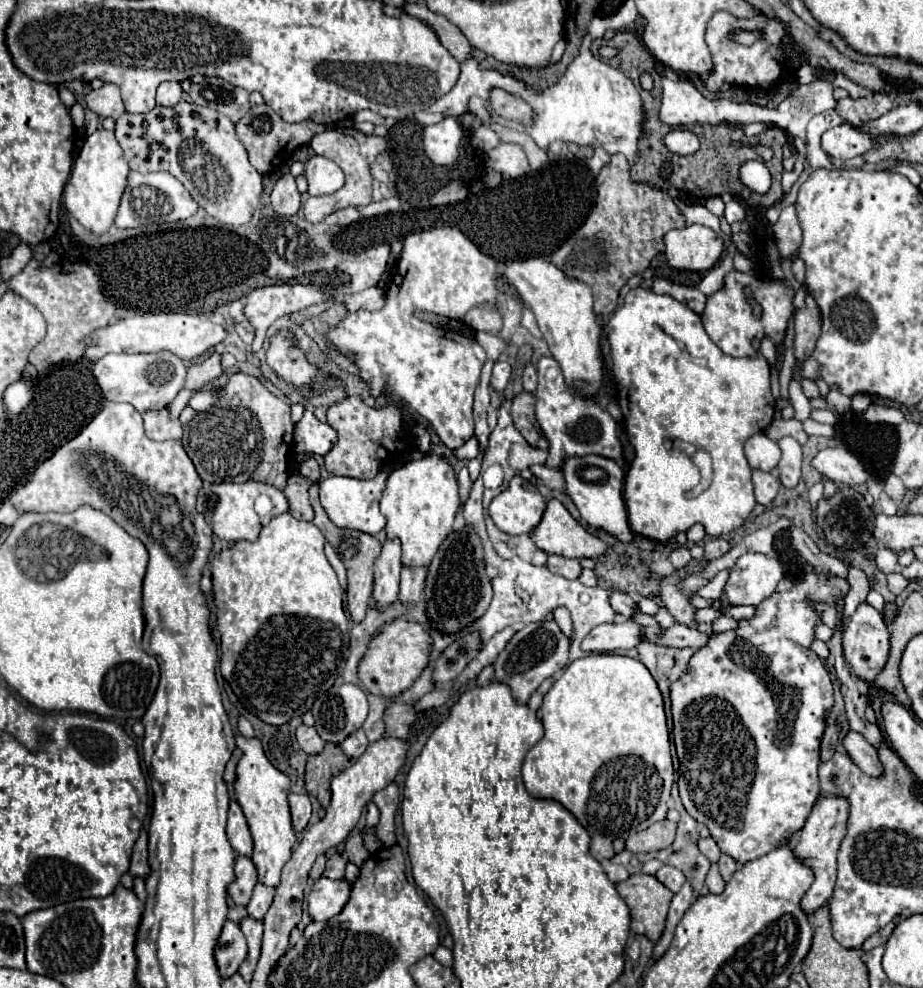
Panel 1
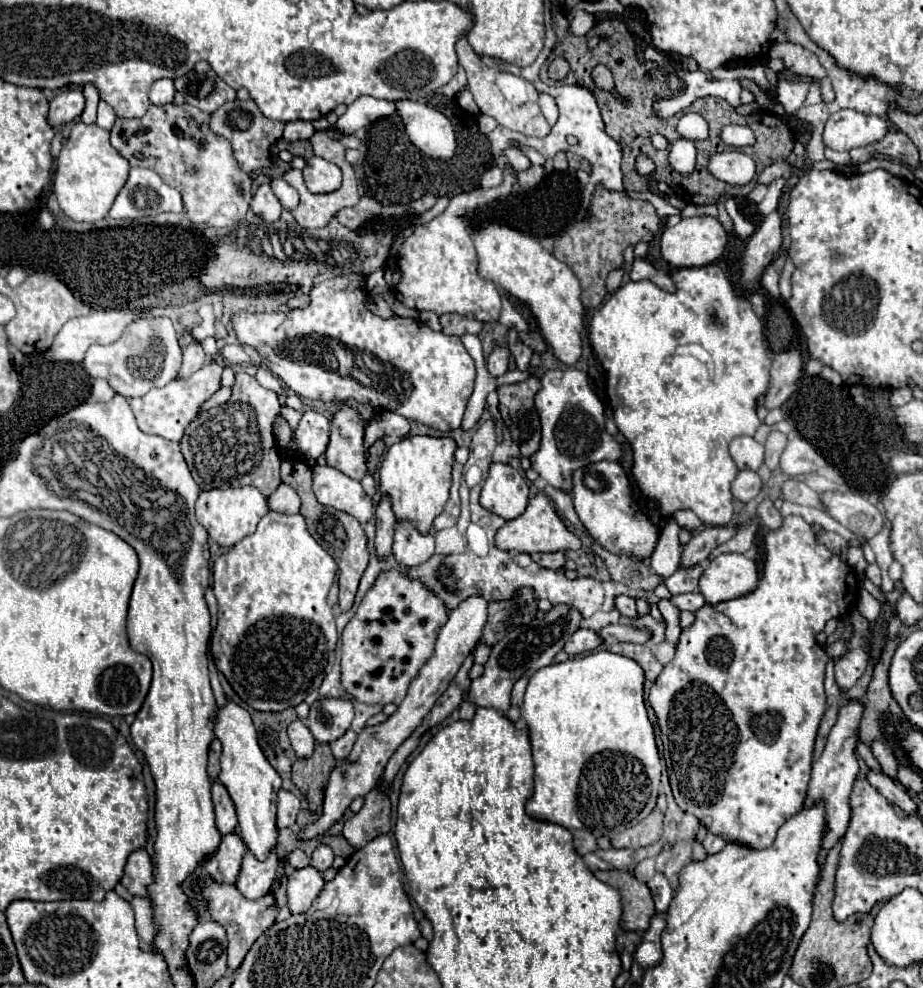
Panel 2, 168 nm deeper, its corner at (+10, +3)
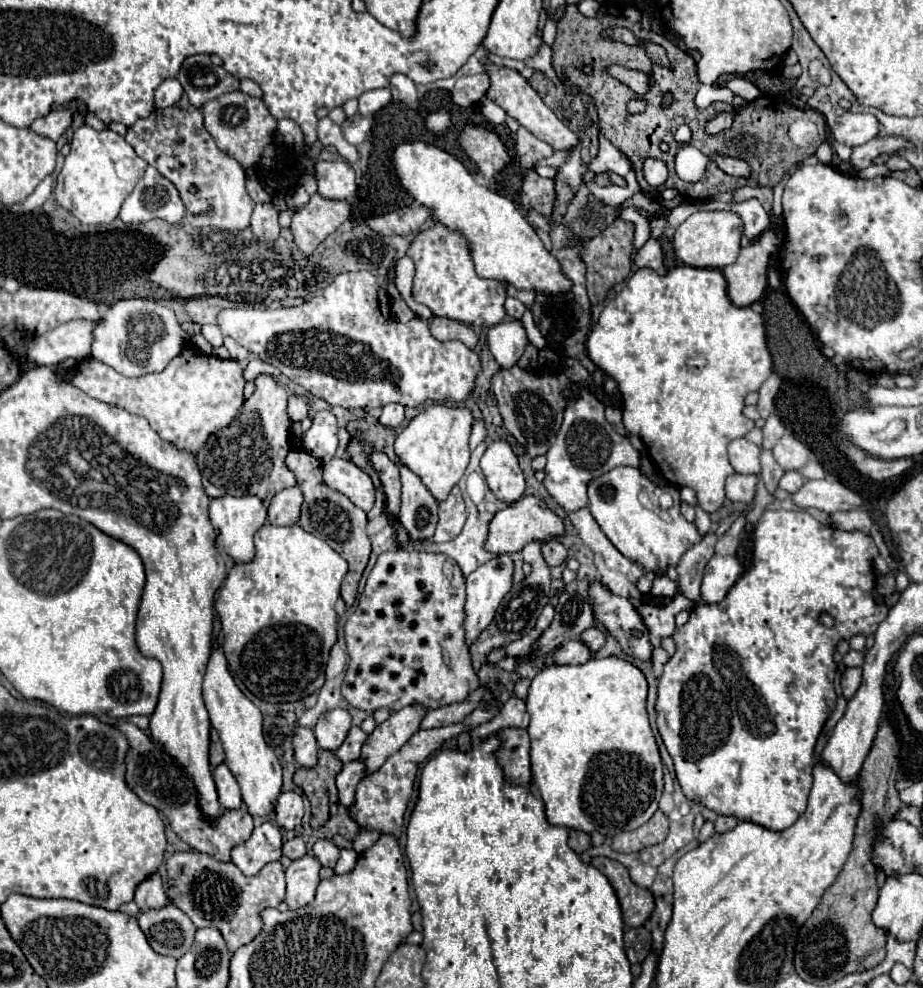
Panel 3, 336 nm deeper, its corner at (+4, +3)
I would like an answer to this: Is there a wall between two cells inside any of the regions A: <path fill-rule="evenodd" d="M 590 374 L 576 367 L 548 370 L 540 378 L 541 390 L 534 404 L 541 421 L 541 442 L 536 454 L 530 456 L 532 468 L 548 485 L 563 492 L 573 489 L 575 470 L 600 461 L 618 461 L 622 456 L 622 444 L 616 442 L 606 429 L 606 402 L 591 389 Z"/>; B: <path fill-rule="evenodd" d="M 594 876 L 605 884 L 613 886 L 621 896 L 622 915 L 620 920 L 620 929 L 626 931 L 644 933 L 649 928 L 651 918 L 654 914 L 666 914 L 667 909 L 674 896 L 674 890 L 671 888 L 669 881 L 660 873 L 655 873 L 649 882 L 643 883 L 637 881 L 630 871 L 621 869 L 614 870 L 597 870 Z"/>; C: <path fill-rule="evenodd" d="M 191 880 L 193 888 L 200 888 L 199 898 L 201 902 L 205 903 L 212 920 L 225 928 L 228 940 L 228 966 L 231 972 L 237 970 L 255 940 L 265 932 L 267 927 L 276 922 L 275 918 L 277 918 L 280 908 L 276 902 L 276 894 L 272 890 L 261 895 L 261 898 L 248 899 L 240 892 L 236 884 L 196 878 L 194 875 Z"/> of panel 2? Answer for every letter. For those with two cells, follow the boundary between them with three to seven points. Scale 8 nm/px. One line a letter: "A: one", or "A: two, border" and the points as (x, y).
A: one
B: two, border (646, 883), (645, 885), (650, 891), (653, 900), (655, 913)
C: one

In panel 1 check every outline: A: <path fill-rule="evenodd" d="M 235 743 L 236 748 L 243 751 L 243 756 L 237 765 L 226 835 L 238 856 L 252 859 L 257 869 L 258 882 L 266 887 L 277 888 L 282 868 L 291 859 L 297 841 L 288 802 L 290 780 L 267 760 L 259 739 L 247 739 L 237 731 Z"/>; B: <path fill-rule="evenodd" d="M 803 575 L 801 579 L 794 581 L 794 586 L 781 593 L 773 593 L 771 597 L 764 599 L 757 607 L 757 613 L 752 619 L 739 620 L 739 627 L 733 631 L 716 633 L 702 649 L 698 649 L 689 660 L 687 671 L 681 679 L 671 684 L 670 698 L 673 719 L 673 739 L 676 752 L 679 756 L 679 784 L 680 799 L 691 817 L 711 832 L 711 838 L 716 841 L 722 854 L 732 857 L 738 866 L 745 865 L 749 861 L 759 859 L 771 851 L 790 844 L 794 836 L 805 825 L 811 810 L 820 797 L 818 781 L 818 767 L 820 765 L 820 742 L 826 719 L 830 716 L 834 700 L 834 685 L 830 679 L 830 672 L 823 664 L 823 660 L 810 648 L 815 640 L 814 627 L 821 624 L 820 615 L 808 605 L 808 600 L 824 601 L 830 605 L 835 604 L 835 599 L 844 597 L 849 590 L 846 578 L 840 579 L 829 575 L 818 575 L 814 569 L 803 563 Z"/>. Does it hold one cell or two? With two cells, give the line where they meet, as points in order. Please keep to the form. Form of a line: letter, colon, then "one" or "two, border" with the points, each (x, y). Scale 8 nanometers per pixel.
A: two, border (233, 799), (240, 807), (251, 835), (253, 847), (250, 858)
B: one

